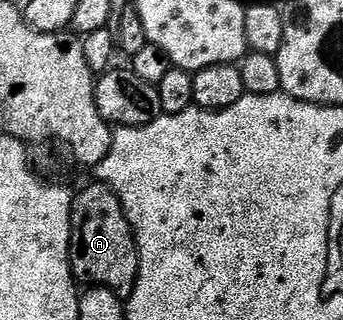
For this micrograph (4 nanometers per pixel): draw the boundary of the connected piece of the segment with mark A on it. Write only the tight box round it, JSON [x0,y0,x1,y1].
[72,181,140,297]

